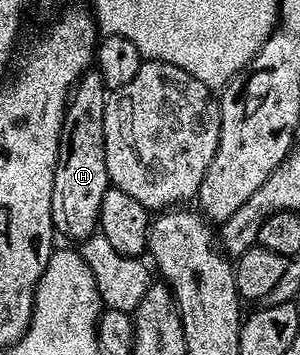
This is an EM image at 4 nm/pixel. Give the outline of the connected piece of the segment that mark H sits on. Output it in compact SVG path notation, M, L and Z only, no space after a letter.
M89 71L76 82L68 99L68 104L64 106L64 122L62 123L62 131L60 132L60 146L58 147L58 159L56 160L56 170L54 171L54 191L50 195L50 215L52 216L52 228L57 234L60 233L70 240L76 241L72 243L80 243L85 239L93 236L97 232L100 223L100 208L102 207L102 195L106 195L106 191L110 187L108 172L106 171L106 143L104 142L104 116L106 115L106 103L108 102L108 93L104 87L102 75L95 71Z

